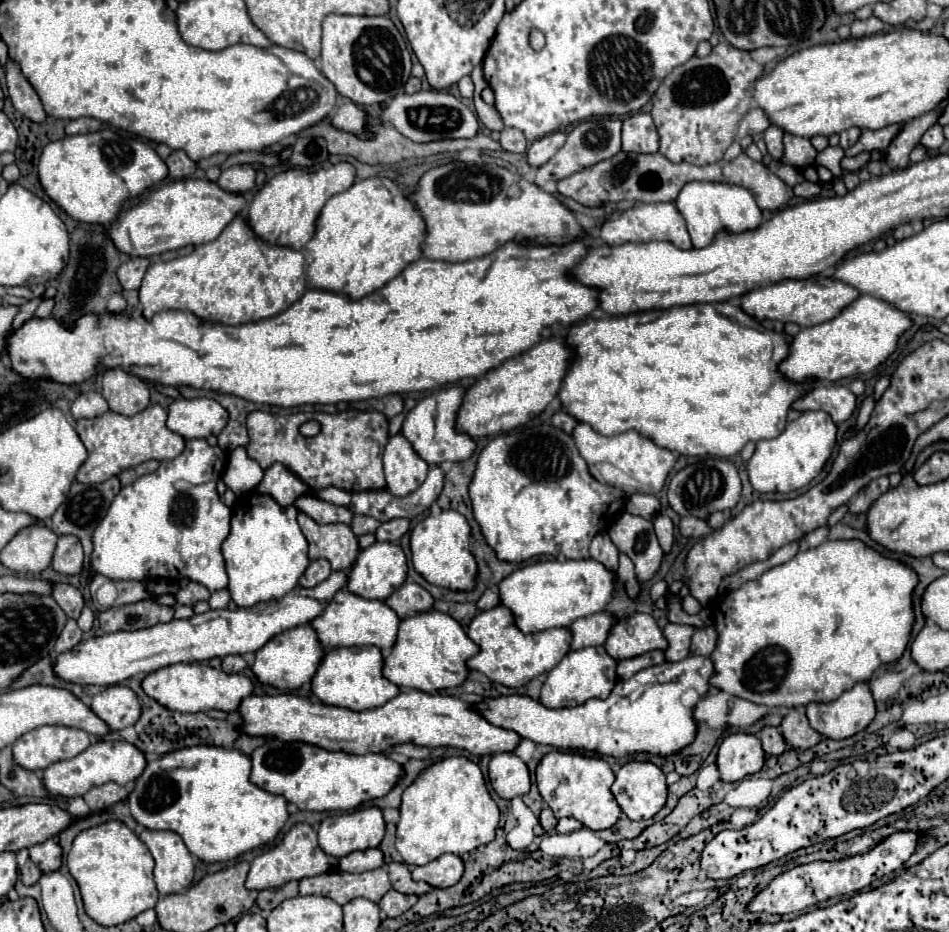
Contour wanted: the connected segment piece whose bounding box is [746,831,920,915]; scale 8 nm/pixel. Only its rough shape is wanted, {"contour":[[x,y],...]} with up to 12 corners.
{"contour":[[918,831],[774,877],[746,911],[784,915],[900,869]]}

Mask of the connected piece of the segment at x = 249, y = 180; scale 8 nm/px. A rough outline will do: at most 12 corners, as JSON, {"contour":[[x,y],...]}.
{"contour":[[234,165],[222,171],[218,185],[242,193],[254,187],[256,169]]}

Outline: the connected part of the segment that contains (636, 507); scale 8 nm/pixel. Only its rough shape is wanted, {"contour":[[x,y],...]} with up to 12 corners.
{"contour":[[634,493],[626,501],[626,511],[644,519],[660,513],[654,495]]}

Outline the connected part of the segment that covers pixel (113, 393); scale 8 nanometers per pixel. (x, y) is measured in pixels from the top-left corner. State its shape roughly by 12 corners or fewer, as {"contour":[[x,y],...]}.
{"contour":[[120,367],[102,373],[110,411],[128,417],[150,403],[148,385]]}

